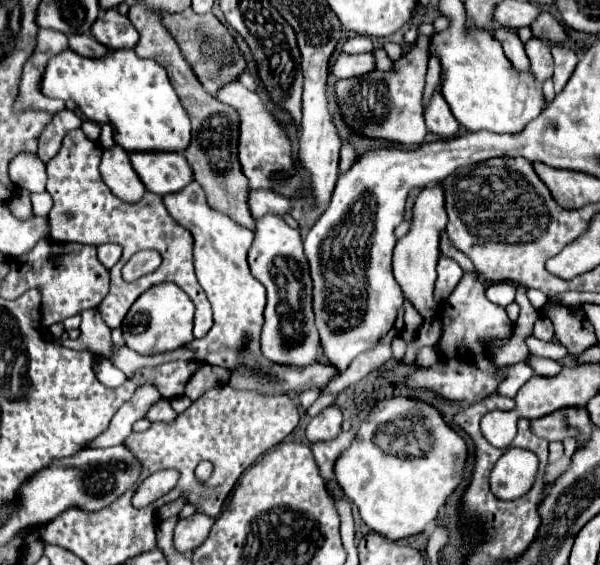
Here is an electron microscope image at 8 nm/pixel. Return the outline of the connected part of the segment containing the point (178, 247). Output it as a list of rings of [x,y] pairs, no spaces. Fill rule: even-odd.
[[[72,130],[62,140],[60,152],[48,162],[48,192],[54,198],[54,206],[48,215],[50,238],[54,242],[78,242],[99,246],[104,243],[120,244],[124,248],[124,256],[112,268],[110,278],[110,292],[98,306],[105,323],[111,328],[118,328],[122,324],[136,296],[146,292],[150,286],[158,282],[176,282],[194,302],[196,308],[194,315],[193,334],[195,338],[204,337],[212,328],[213,313],[210,302],[204,290],[200,288],[194,266],[192,266],[192,236],[186,232],[178,222],[172,220],[164,202],[158,194],[146,192],[144,198],[136,204],[126,204],[118,200],[110,188],[106,188],[100,174],[100,160],[102,160],[102,146],[92,142],[84,136],[82,130]],[[144,248],[156,248],[162,256],[162,264],[152,274],[146,274],[134,282],[122,280],[122,266],[128,258]]]

